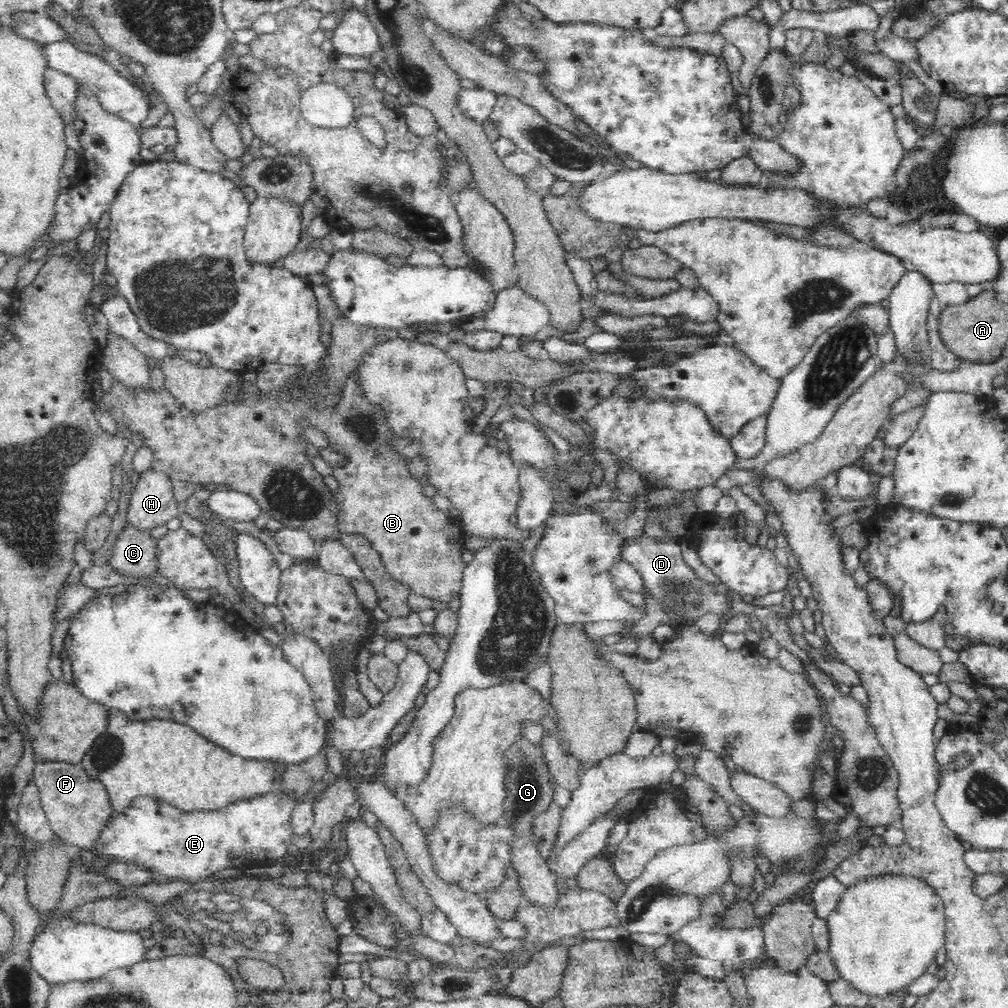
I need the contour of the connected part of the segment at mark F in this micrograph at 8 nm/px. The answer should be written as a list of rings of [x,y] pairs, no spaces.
[[[56,761],[34,765],[32,781],[39,790],[42,809],[46,813],[47,821],[55,836],[60,837],[69,847],[78,850],[80,853],[91,853],[93,842],[99,830],[114,812],[104,783],[92,778],[87,773],[87,770],[84,767],[80,767],[80,765]]]

